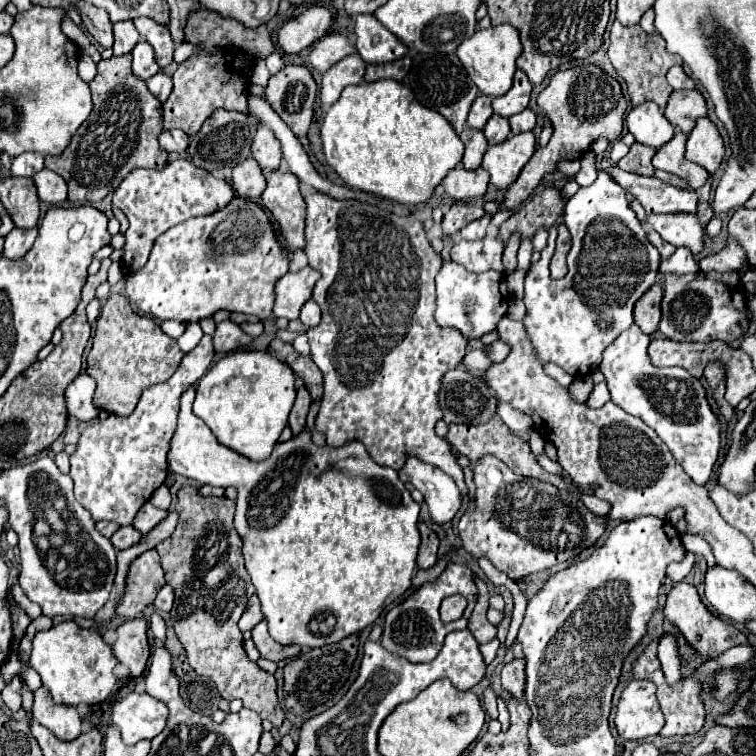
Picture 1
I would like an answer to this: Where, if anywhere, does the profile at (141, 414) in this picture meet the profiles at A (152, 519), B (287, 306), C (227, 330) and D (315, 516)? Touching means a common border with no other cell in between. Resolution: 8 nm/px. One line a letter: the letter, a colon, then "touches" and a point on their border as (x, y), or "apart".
A: touches (136, 512)
B: apart
C: touches (213, 344)
D: touches (175, 428)

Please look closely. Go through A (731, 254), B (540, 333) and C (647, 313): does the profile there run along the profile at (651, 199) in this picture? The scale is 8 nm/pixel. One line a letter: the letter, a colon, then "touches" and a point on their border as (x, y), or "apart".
A: apart
B: touches (615, 181)
C: apart

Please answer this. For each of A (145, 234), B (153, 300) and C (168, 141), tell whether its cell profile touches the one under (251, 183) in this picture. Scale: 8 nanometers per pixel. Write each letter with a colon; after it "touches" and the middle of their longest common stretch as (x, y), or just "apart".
A: touches (232, 188)
B: touches (246, 198)
C: apart

